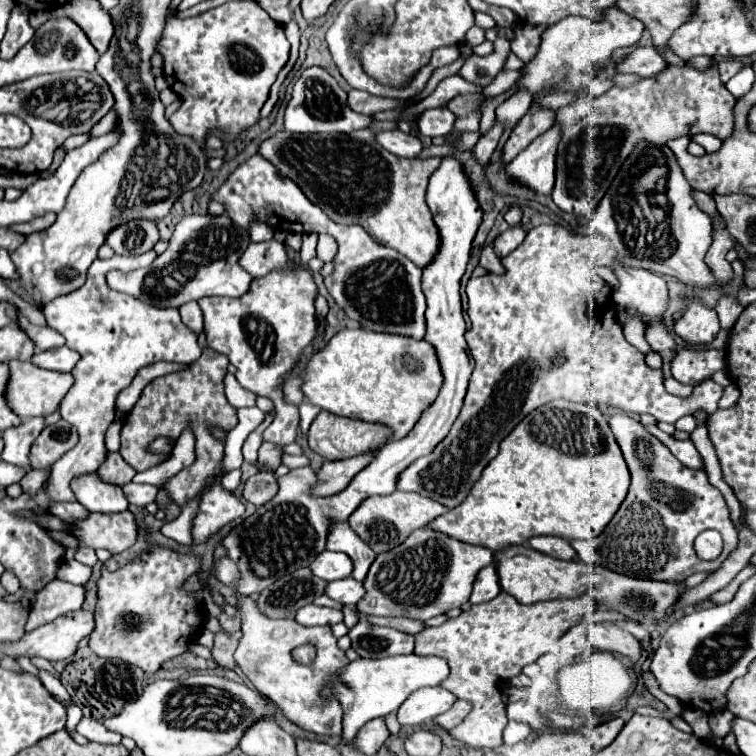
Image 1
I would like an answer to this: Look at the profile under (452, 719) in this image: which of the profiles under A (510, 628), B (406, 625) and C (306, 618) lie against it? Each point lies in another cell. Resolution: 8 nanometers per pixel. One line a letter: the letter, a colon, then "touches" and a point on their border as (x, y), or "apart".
A: touches (468, 713)
B: apart
C: apart

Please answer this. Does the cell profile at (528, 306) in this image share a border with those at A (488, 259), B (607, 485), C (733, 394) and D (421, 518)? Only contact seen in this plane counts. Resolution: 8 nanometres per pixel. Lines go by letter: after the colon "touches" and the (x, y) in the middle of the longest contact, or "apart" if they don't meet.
A: touches (499, 275)
B: touches (508, 434)
C: touches (720, 397)
D: touches (425, 497)

